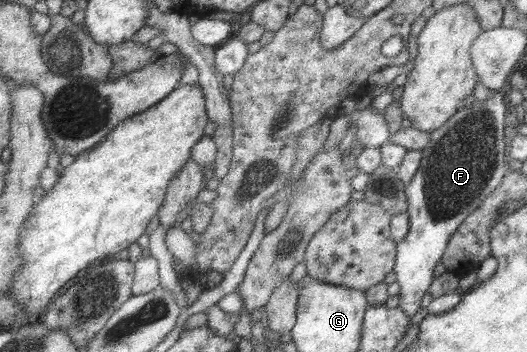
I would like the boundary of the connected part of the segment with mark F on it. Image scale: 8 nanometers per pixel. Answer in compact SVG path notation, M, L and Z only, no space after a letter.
M491 90L491 95L489 97L486 97L485 100L475 100L472 104L462 105L458 108L458 110L441 125L441 127L437 127L435 131L433 131L430 134L429 142L427 142L427 145L423 147L421 150L422 156L421 161L419 164L419 167L417 168L417 171L413 174L413 177L409 180L409 183L407 183L404 187L404 193L406 196L406 203L407 203L407 210L406 215L408 216L408 233L406 234L406 237L402 240L396 243L396 255L394 260L394 267L392 268L392 273L395 274L395 283L399 283L399 301L398 301L398 308L401 309L403 313L405 313L405 316L407 316L409 319L415 315L415 312L419 307L421 307L421 298L425 293L427 293L430 283L433 281L433 269L435 269L435 265L437 265L437 262L442 257L442 254L444 253L447 241L449 240L449 237L455 232L455 229L460 226L460 224L466 220L466 218L469 216L469 213L472 213L480 204L483 199L491 191L495 190L501 183L503 176L507 172L507 157L505 156L505 143L503 142L503 123L505 120L505 104L503 103L503 94L497 91Z

